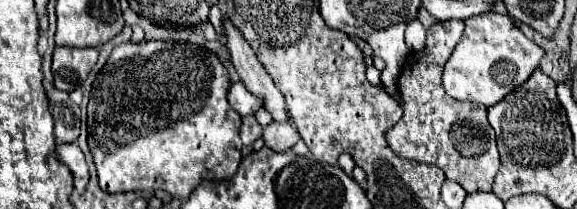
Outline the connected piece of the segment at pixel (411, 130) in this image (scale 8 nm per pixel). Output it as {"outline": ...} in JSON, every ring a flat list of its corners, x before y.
{"outline":[[449,19,435,23,427,29,425,49,409,53,407,63,397,79,399,95,403,97,403,117,395,127,385,131,385,139,395,155,411,161,423,161,443,169,445,177,457,181,467,193,491,191,493,177,497,175,501,161,495,145,495,131,487,121,487,109,483,105,455,101,441,87,441,71,451,51,463,35,463,21]]}

